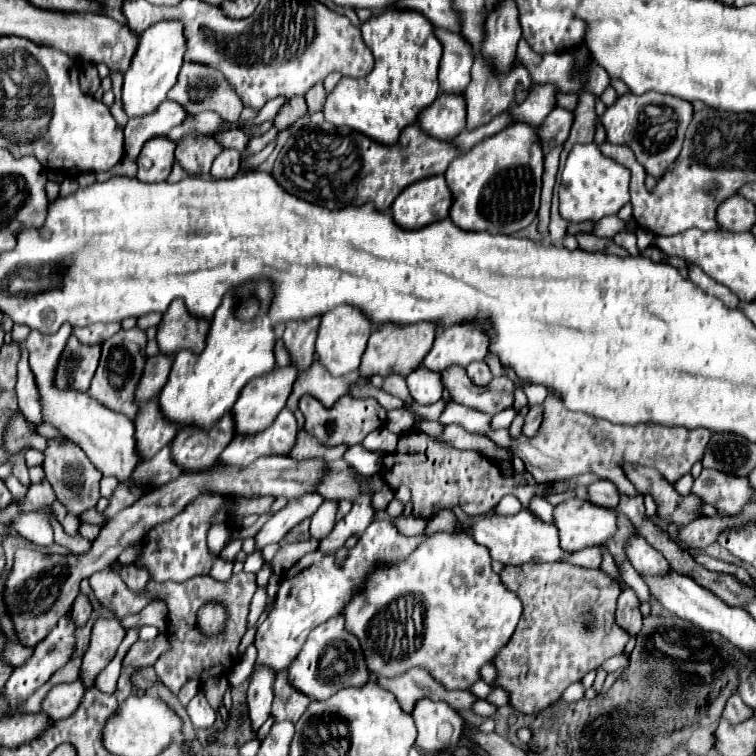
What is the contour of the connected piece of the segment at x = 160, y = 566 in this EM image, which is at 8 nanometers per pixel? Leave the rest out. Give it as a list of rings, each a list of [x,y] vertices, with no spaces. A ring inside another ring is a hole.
[[[205,494],[205,500],[197,500],[189,504],[181,514],[153,528],[147,536],[137,566],[145,566],[155,582],[167,582],[167,580],[185,582],[187,578],[193,578],[197,574],[207,574],[215,560],[215,556],[209,554],[207,548],[207,530],[213,514],[223,506],[223,502],[225,496],[221,494]]]

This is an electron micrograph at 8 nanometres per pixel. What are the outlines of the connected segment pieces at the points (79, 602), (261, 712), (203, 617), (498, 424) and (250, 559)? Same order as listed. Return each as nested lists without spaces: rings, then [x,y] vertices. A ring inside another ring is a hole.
[[[79,594],[75,598],[71,616],[73,616],[73,620],[75,620],[77,626],[83,626],[89,620],[89,616],[91,616],[91,602],[89,602],[89,598],[85,594]]]
[[[257,668],[253,678],[249,680],[251,680],[249,690],[247,690],[249,720],[251,720],[251,730],[257,732],[263,726],[263,722],[269,718],[269,712],[271,712],[275,672],[267,668]]]
[[[209,602],[199,610],[199,626],[205,634],[221,632],[221,628],[225,626],[225,620],[227,620],[227,612],[219,604]]]
[[[509,408],[509,410],[503,410],[501,414],[495,414],[491,420],[492,428],[509,428],[511,422],[515,418],[515,408]]]
[[[253,552],[253,554],[249,554],[247,556],[247,560],[245,560],[245,572],[253,572],[253,574],[257,574],[259,570],[261,570],[261,566],[263,566],[263,560],[261,560],[261,554],[259,552]]]

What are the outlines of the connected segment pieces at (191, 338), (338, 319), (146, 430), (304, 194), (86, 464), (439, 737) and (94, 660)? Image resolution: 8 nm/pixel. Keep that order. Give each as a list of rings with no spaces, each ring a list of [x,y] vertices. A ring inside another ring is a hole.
[[[173,300],[157,330],[159,350],[163,354],[177,354],[179,350],[193,350],[199,354],[205,348],[209,326],[211,320],[193,318],[193,314],[185,310],[185,302]]]
[[[337,306],[335,310],[329,310],[321,318],[319,326],[319,336],[317,336],[317,358],[323,362],[323,366],[333,374],[333,376],[343,376],[359,368],[361,356],[367,348],[367,340],[373,332],[373,322],[365,318],[365,314],[359,308],[353,306]]]
[[[157,400],[141,404],[135,420],[135,438],[137,448],[145,458],[153,458],[163,446],[171,444],[175,434],[177,426],[169,426],[169,422],[161,418],[161,410],[157,410]]]
[[[323,122],[319,126],[309,124],[291,134],[277,156],[273,178],[289,194],[329,210],[363,206],[365,202],[373,202],[379,210],[389,210],[403,188],[417,180],[445,174],[447,166],[459,154],[453,142],[443,142],[425,134],[419,124],[407,126],[397,144],[381,146],[357,130]]]
[[[49,440],[49,448],[45,450],[45,464],[43,470],[47,474],[49,484],[53,486],[57,500],[63,502],[63,506],[75,514],[81,516],[85,510],[95,508],[99,502],[99,480],[101,480],[101,472],[89,462],[89,458],[85,458],[85,452],[81,448],[75,446],[75,442],[67,440],[67,442],[51,442]]]
[[[421,700],[413,710],[417,726],[415,746],[425,754],[451,750],[459,744],[465,720],[445,702]]]
[[[99,618],[93,624],[91,644],[83,656],[79,670],[79,678],[81,682],[85,682],[85,690],[95,686],[99,672],[113,660],[123,636],[125,630],[121,628],[121,622],[117,618]]]

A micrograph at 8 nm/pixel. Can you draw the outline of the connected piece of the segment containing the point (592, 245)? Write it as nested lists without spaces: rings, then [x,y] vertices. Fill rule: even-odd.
[[[577,234],[579,248],[585,252],[605,252],[605,254],[617,254],[627,256],[627,250],[617,246],[611,238],[597,238],[593,234]]]

